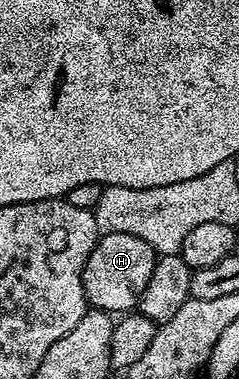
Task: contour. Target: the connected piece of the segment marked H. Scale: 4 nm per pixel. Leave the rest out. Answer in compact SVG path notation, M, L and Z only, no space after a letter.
M104 233L98 238L95 249L91 249L91 257L87 257L87 265L83 269L83 289L90 308L110 313L129 313L140 304L143 289L147 289L147 281L151 281L151 269L155 269L158 254L143 237L131 237L131 233Z

